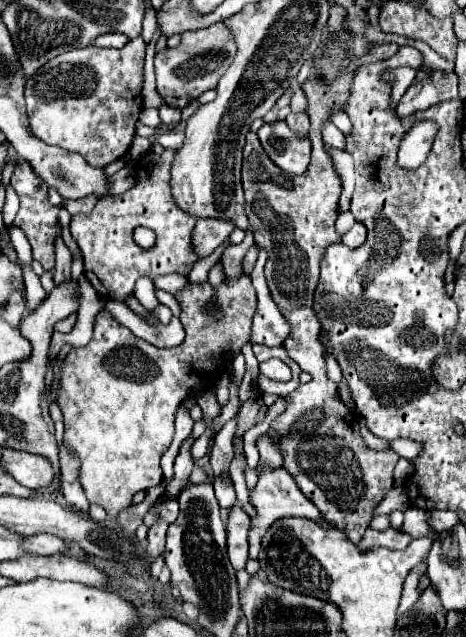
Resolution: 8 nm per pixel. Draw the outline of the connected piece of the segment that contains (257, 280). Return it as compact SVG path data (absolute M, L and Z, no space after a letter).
M260 248L258 262L256 262L256 266L250 274L252 284L256 288L256 294L258 294L250 342L260 344L262 340L272 340L272 346L282 346L290 328L288 328L288 322L278 312L278 308L276 308L272 296L270 296L270 290L268 290L268 284L266 284L266 278L264 278L264 264L266 264L266 252Z

